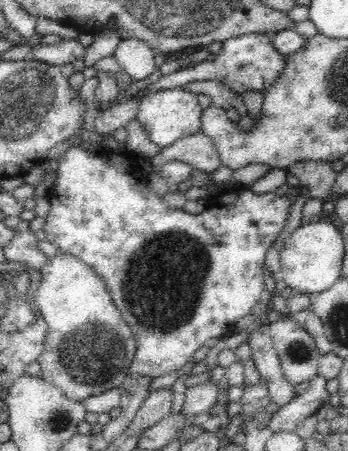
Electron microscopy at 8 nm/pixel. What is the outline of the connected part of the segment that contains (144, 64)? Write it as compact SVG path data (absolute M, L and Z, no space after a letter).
M136 38L121 39L113 56L133 81L144 79L157 69L154 51Z

